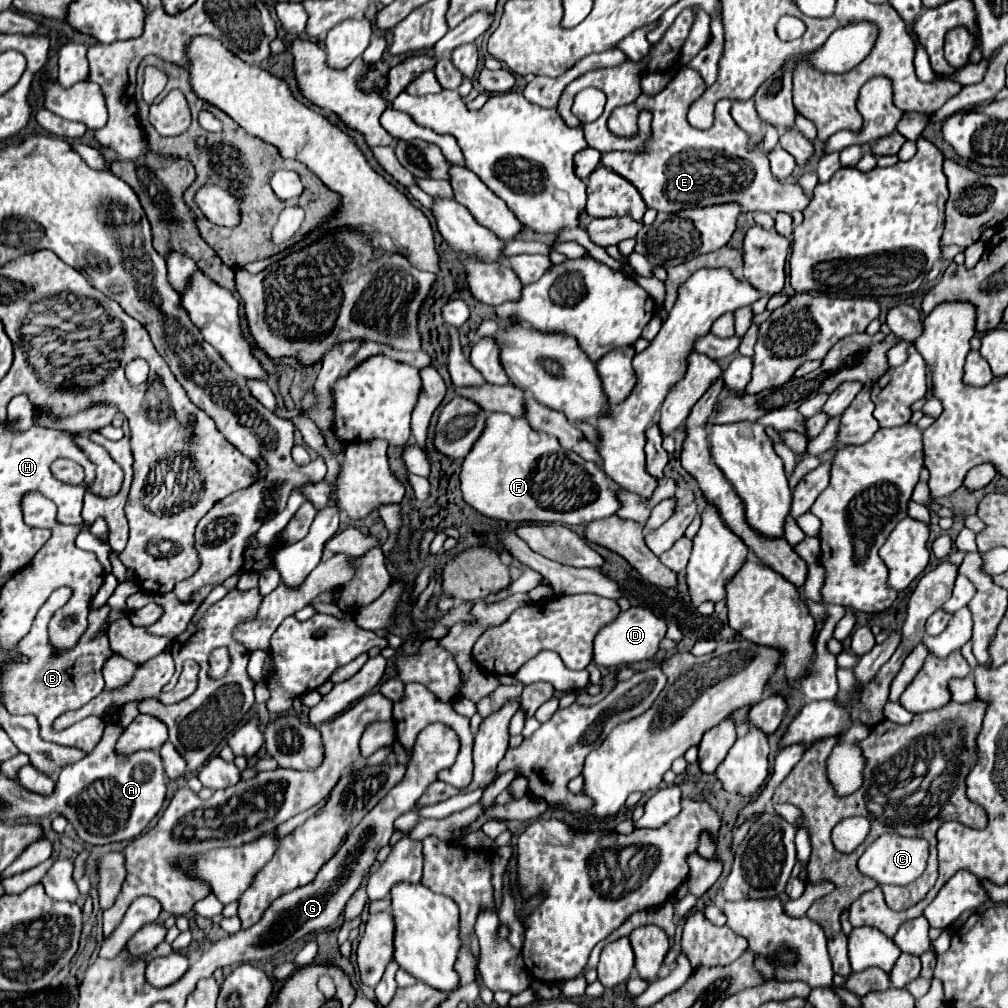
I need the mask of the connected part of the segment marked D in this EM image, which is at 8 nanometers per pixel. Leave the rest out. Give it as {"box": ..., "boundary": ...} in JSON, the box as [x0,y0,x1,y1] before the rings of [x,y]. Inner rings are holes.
{"box":[594,606,666,668],"boundary":[[[630,606],[628,610],[620,610],[613,622],[598,630],[594,638],[594,662],[598,666],[610,668],[654,658],[664,634],[666,634],[666,622],[663,617],[656,616],[652,610],[644,606]]]}

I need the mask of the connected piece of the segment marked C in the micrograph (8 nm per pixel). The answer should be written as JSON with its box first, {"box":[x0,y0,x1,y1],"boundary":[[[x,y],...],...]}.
{"box":[858,834,928,888],"boundary":[[[884,834],[878,840],[874,840],[870,844],[870,848],[860,856],[858,860],[858,868],[862,874],[870,876],[872,880],[878,882],[878,886],[882,888],[884,884],[910,884],[912,880],[916,880],[924,868],[926,868],[926,860],[928,860],[928,844],[922,838],[906,838],[900,834]]]}

